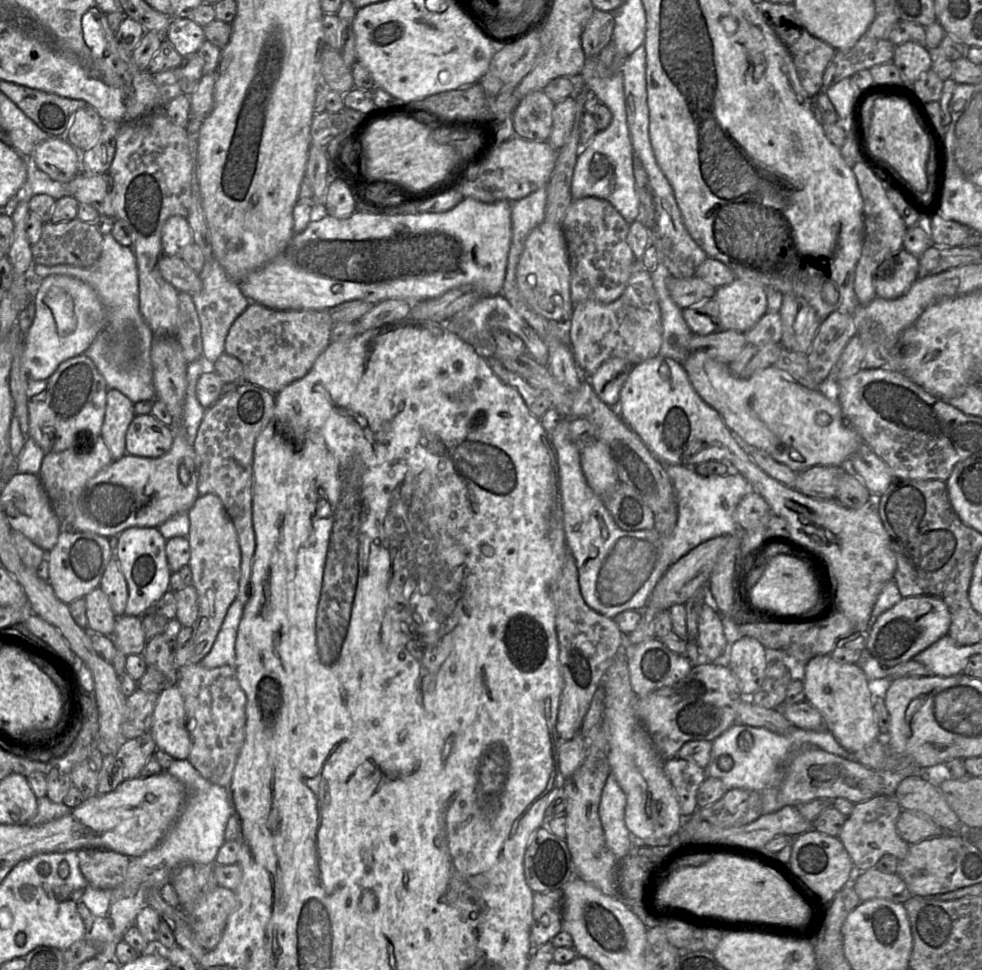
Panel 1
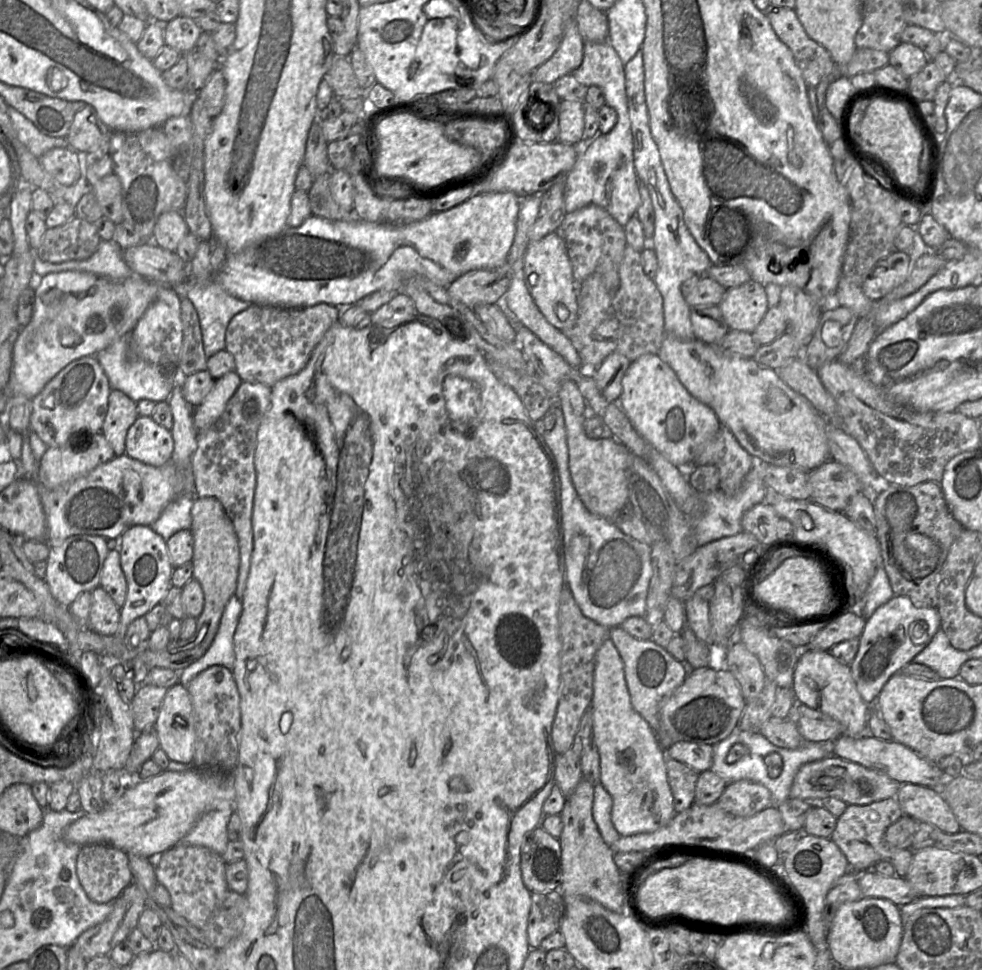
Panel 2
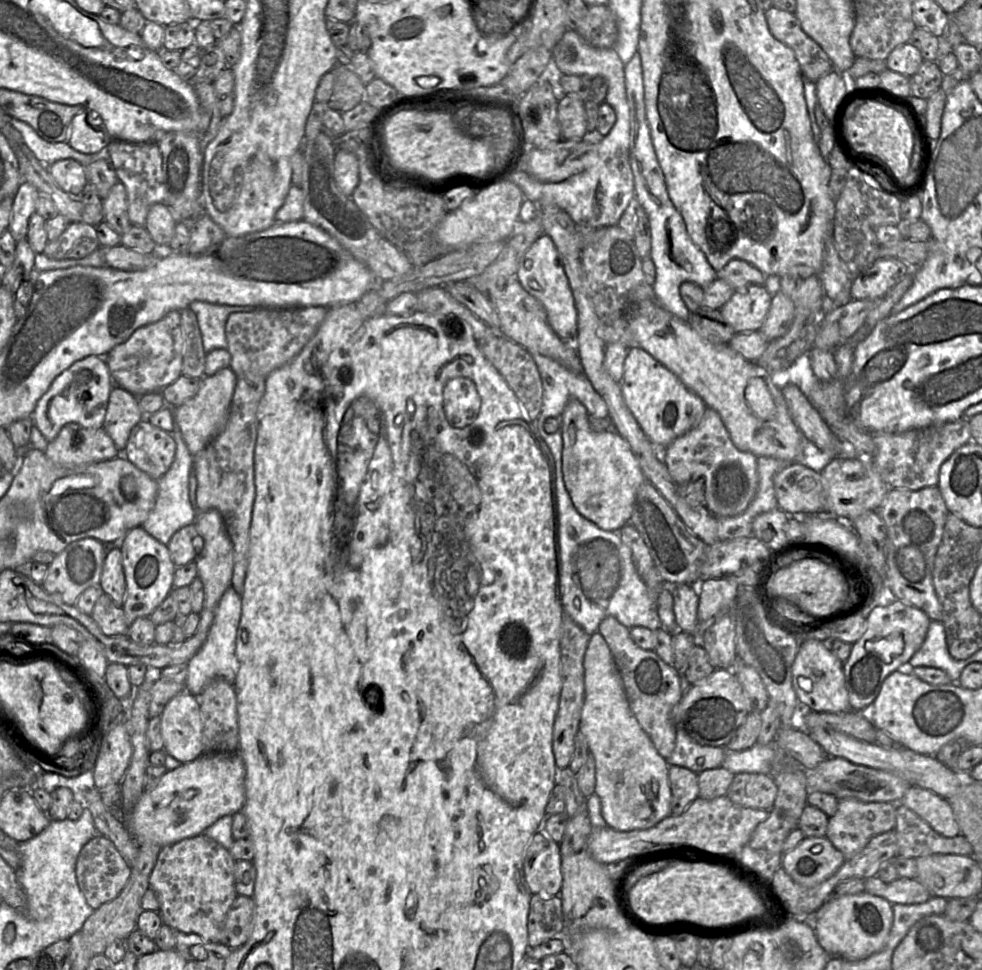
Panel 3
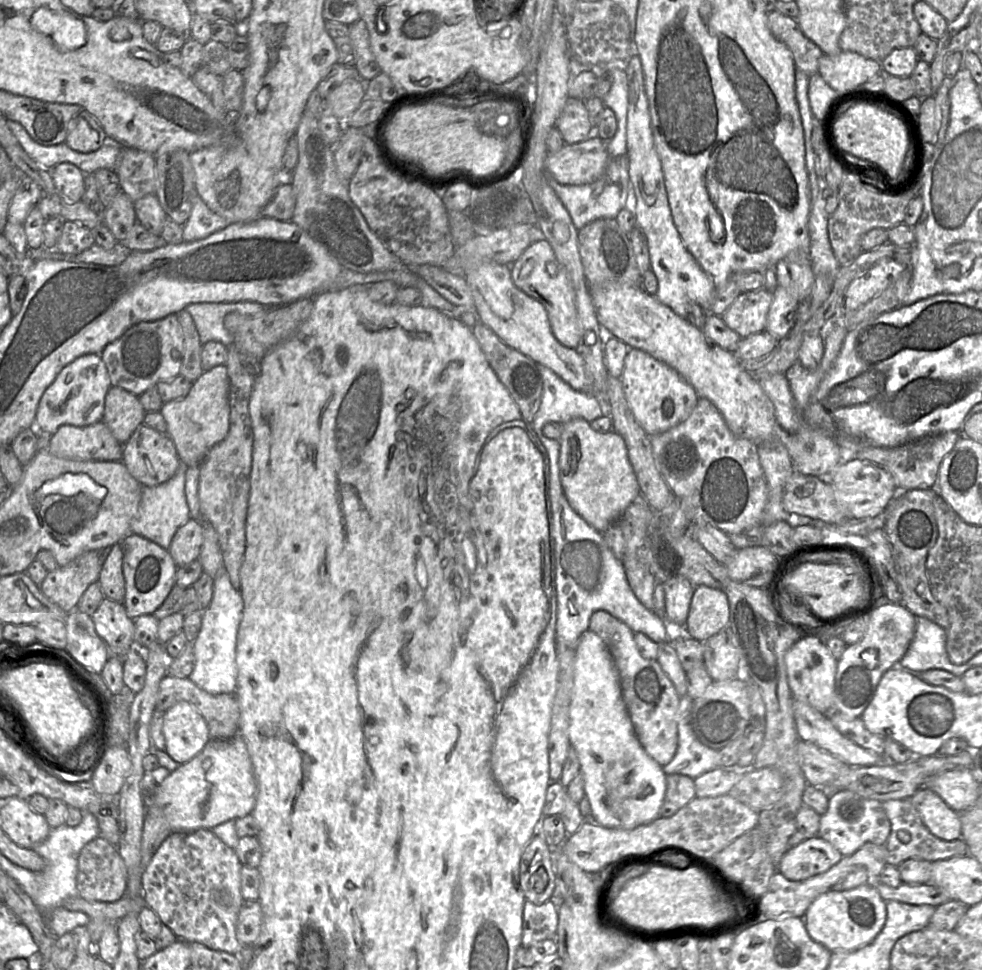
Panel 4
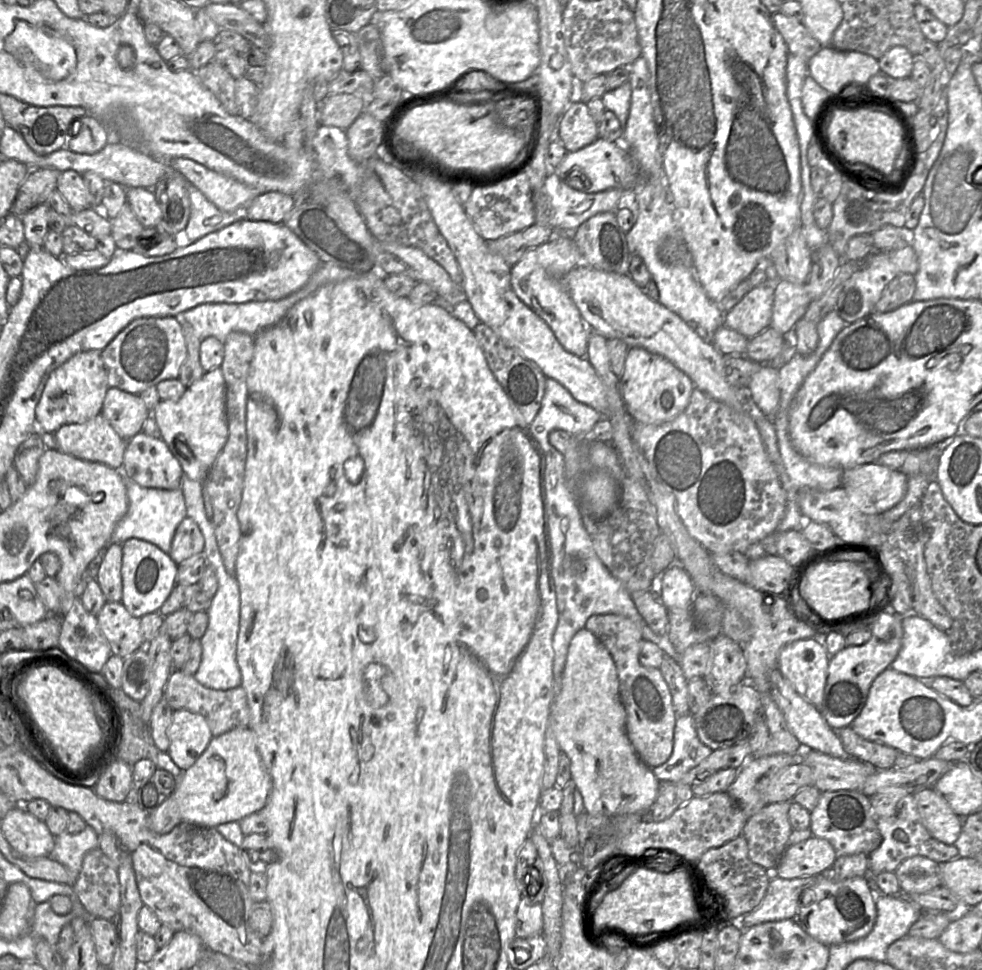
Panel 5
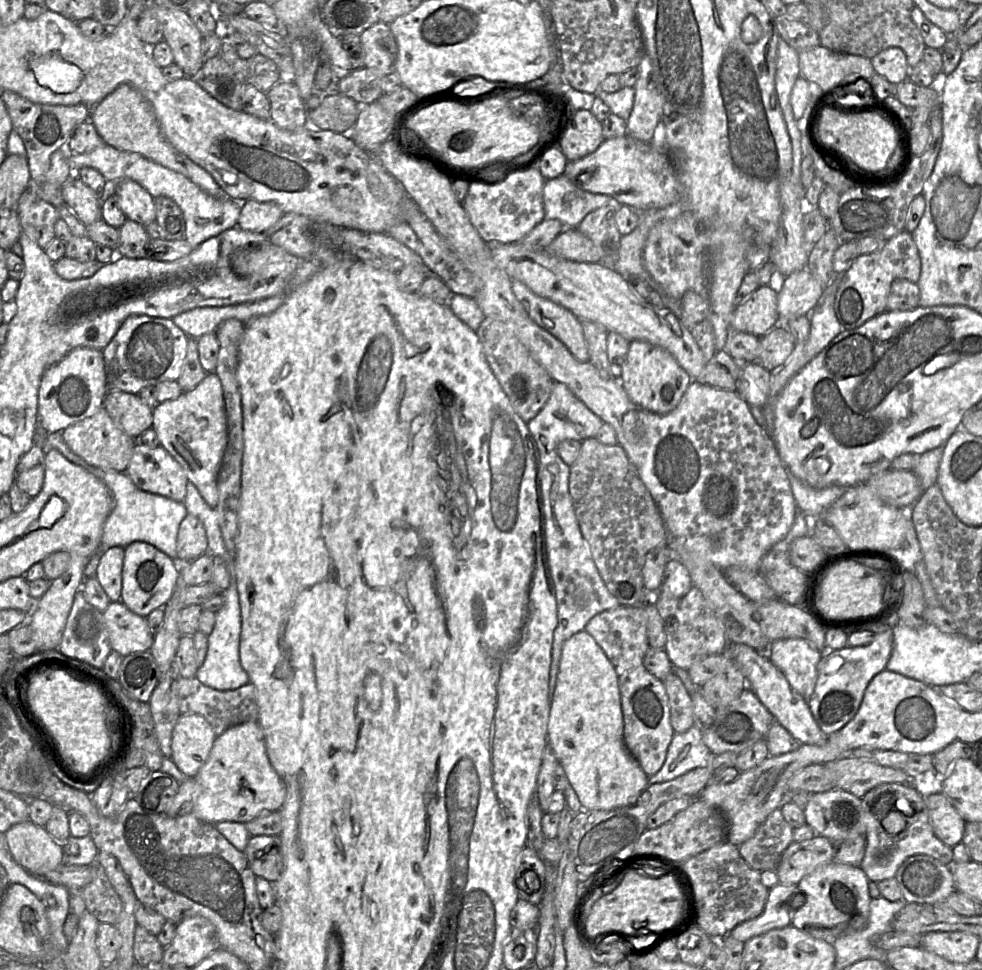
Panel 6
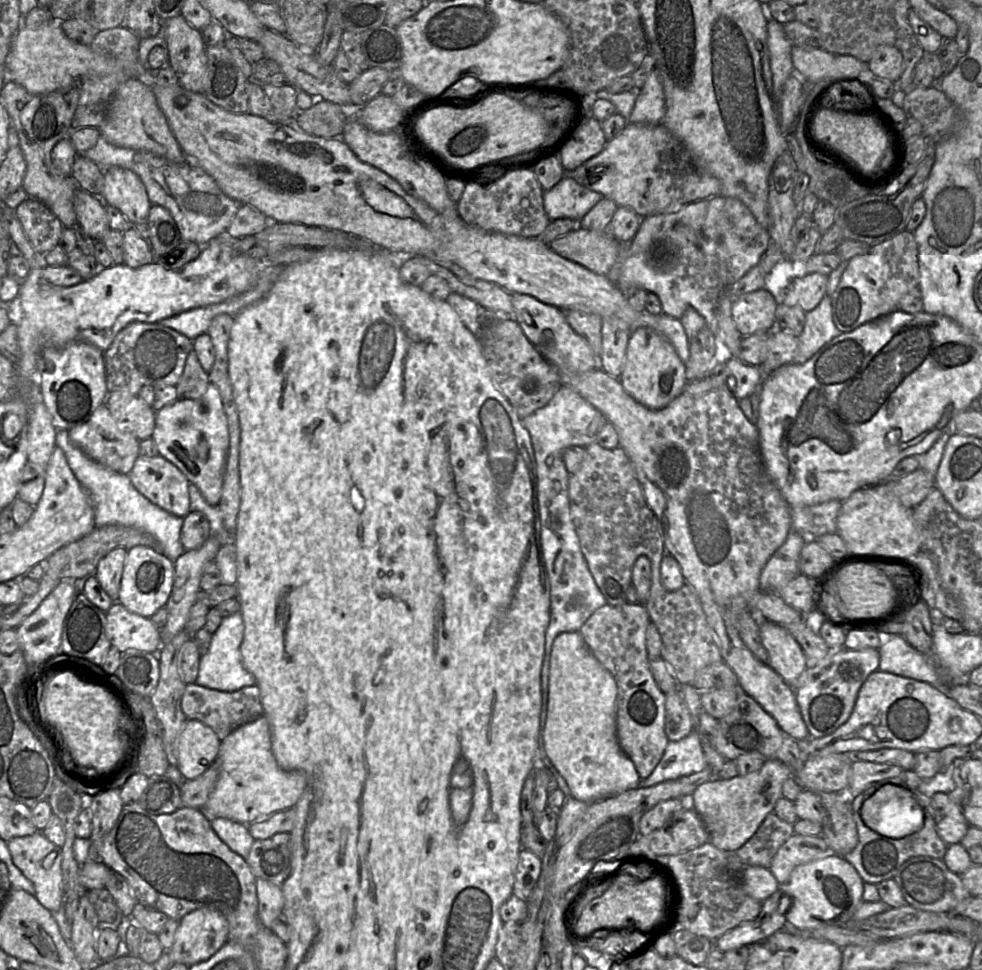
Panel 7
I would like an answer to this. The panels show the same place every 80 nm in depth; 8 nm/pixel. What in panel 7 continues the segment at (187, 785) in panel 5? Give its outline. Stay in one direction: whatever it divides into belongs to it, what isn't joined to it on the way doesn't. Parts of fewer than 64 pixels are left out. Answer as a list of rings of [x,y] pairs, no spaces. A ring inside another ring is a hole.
[[[264,715],[236,728],[221,740],[217,759],[220,764],[215,788],[205,805],[198,809],[210,821],[226,818],[242,824],[263,822],[275,813],[293,807],[306,787],[306,778],[301,772],[285,771],[278,766],[271,749],[270,726]]]

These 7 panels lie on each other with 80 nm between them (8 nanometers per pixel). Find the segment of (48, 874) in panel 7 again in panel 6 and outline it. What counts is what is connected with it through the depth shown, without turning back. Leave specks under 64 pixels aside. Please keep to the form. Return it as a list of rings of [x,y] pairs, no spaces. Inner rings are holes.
[[[30,820],[15,824],[3,838],[14,861],[33,876],[44,878],[63,863],[62,844]]]

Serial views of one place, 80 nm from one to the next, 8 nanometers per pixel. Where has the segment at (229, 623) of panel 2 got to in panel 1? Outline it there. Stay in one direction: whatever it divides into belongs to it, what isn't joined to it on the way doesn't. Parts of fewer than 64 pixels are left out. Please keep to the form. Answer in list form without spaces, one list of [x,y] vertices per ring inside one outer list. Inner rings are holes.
[[[235,599],[230,605],[214,644],[208,654],[200,661],[206,668],[235,666],[235,643],[244,605]]]

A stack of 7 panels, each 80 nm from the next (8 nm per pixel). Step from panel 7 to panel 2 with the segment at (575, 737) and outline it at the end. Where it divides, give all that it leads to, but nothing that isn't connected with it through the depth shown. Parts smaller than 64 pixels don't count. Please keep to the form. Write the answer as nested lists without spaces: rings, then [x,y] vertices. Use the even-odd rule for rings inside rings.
[[[610,639],[603,642],[595,655],[591,709],[593,712],[593,745],[600,756],[599,783],[612,797],[611,820],[615,829],[621,836],[631,836],[654,832],[667,825],[676,813],[666,770],[666,752],[660,746],[649,724],[631,704],[624,664]]]

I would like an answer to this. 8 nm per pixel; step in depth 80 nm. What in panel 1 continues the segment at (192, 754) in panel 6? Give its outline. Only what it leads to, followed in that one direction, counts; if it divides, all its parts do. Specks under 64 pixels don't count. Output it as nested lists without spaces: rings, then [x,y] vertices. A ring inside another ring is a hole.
[[[176,685],[158,694],[150,734],[159,749],[177,760],[188,758],[190,734],[182,695]]]

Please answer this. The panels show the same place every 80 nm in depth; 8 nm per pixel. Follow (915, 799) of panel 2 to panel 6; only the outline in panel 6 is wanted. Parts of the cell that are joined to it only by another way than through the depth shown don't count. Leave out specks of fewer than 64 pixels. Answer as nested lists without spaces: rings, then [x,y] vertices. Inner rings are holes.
[[[941,792],[925,795],[930,823],[936,837],[952,848],[962,842],[966,821]]]

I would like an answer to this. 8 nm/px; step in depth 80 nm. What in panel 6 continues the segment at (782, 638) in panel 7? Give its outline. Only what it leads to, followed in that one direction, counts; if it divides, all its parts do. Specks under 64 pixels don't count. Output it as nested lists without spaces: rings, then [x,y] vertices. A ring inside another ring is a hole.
[[[779,639],[770,643],[768,659],[787,679],[791,688],[808,700],[815,689],[822,652],[804,639]]]

